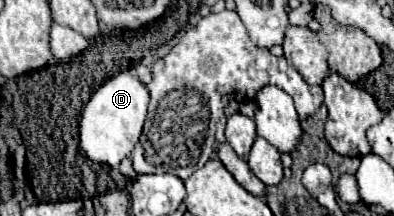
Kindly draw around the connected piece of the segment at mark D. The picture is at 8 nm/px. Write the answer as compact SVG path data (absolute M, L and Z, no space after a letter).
M130 71L118 73L116 77L108 79L88 101L80 121L80 147L88 155L88 159L96 163L106 163L110 167L118 167L122 159L126 159L138 137L142 133L142 125L146 119L148 107L148 89L138 81L136 75Z

